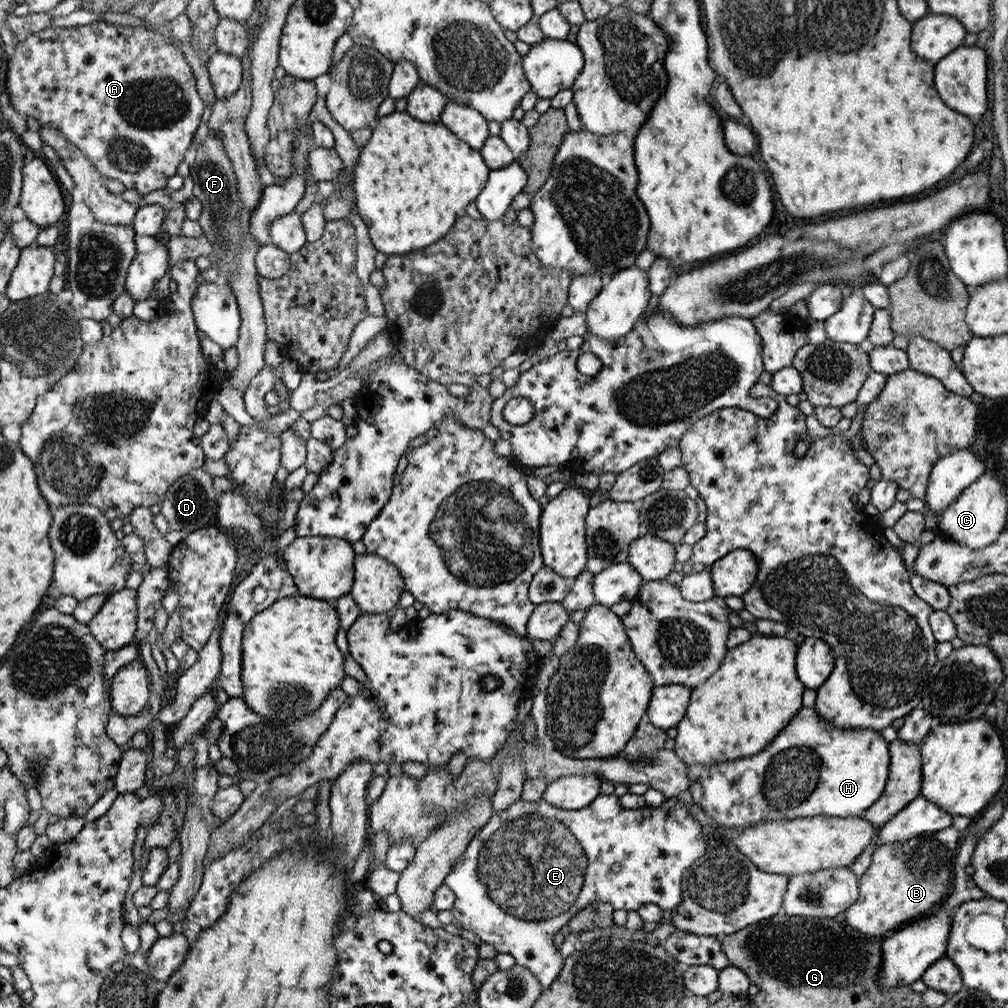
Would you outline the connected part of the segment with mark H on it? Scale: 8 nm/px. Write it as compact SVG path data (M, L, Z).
M816 707L806 708L802 710L802 714L798 714L798 718L794 718L794 722L790 722L790 726L786 726L786 730L782 730L782 734L778 734L778 742L774 742L774 746L768 746L762 754L756 754L754 758L740 758L732 762L722 764L719 762L715 766L692 765L688 767L688 778L692 782L690 791L692 793L693 802L700 805L702 810L710 818L711 822L717 822L722 828L730 828L730 830L748 830L756 824L764 821L778 821L795 818L806 817L858 817L866 810L877 803L889 784L890 778L890 753L889 741L878 730L868 729L844 729L833 726L833 723L826 722L821 715L817 713Z

